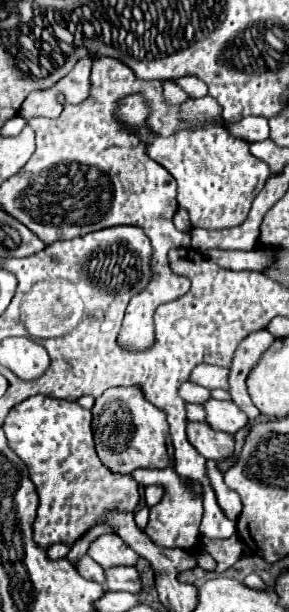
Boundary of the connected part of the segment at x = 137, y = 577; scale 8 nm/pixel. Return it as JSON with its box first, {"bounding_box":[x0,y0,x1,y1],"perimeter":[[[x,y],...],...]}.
{"bounding_box":[105,566,141,592],"perimeter":[[[121,566],[121,568],[109,568],[105,572],[107,576],[107,590],[123,590],[123,592],[141,592],[141,574],[135,568]]]}

